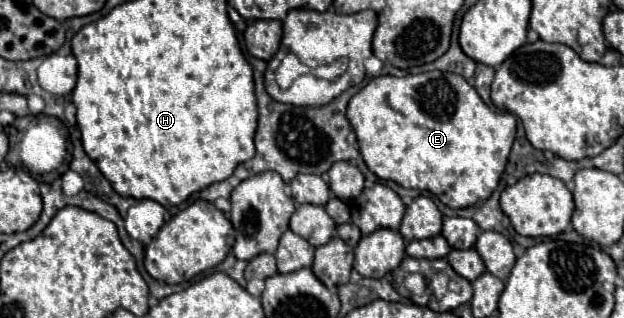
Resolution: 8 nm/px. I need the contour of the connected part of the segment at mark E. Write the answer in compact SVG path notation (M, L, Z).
M441 70L409 74L403 78L371 78L367 86L349 100L347 118L357 134L359 152L373 174L381 180L393 180L403 188L427 190L449 208L467 208L479 200L487 200L493 194L505 170L517 130L513 114L491 112L465 78Z

